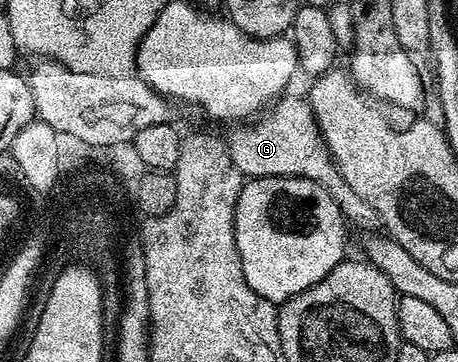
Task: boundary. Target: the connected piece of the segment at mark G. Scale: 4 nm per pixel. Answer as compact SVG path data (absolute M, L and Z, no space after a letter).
M304 95L280 97L256 122L242 123L227 136L229 153L235 166L241 171L242 177L256 178L259 176L302 176L311 178L311 182L319 182L331 198L341 205L341 212L350 225L358 224L361 228L378 227L379 221L375 210L347 186L343 174L333 161L333 155L327 150L324 138L312 112L312 106Z

